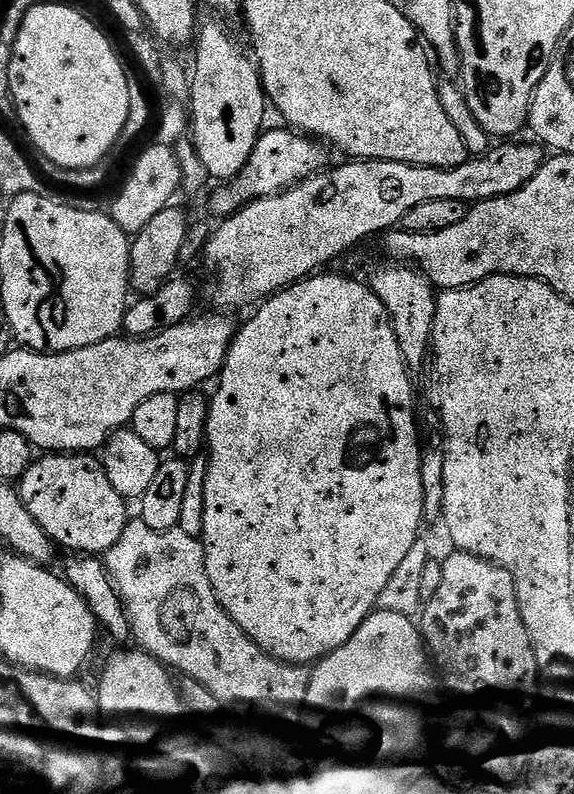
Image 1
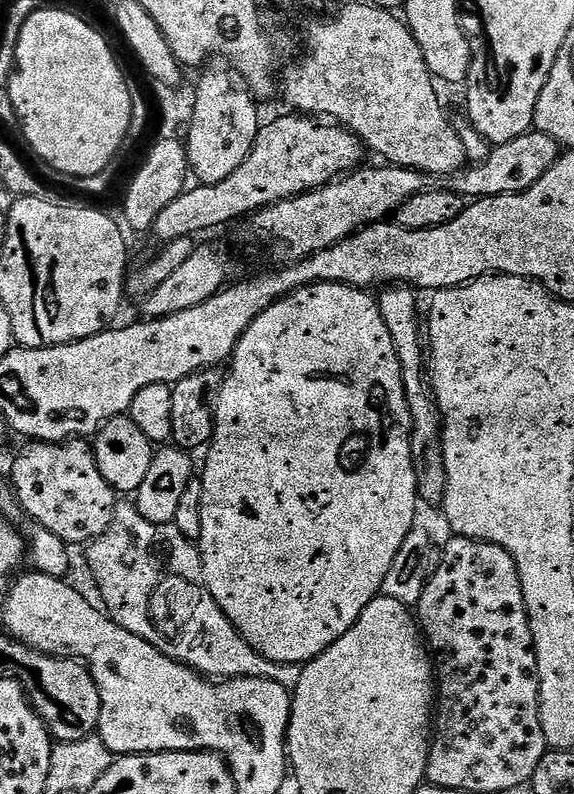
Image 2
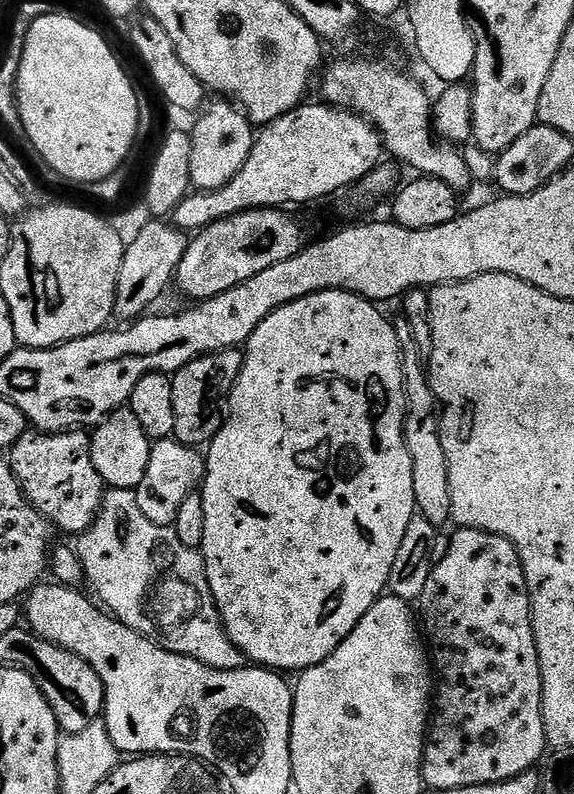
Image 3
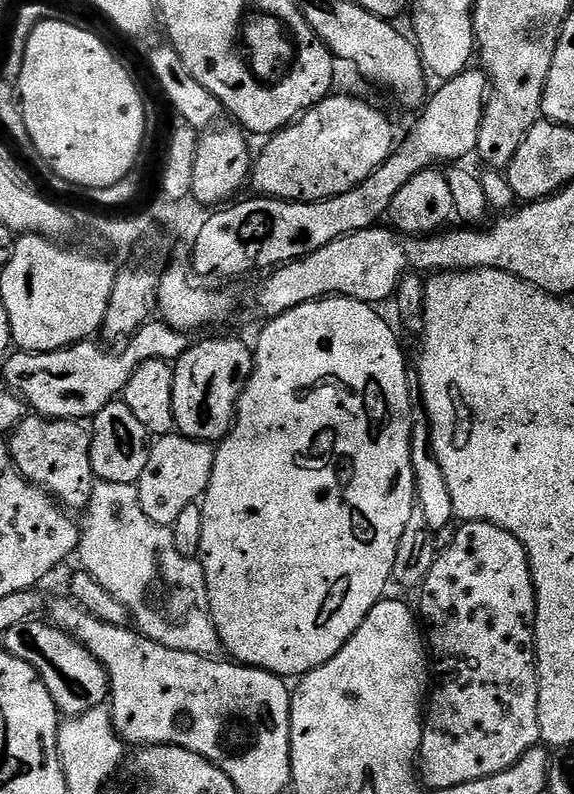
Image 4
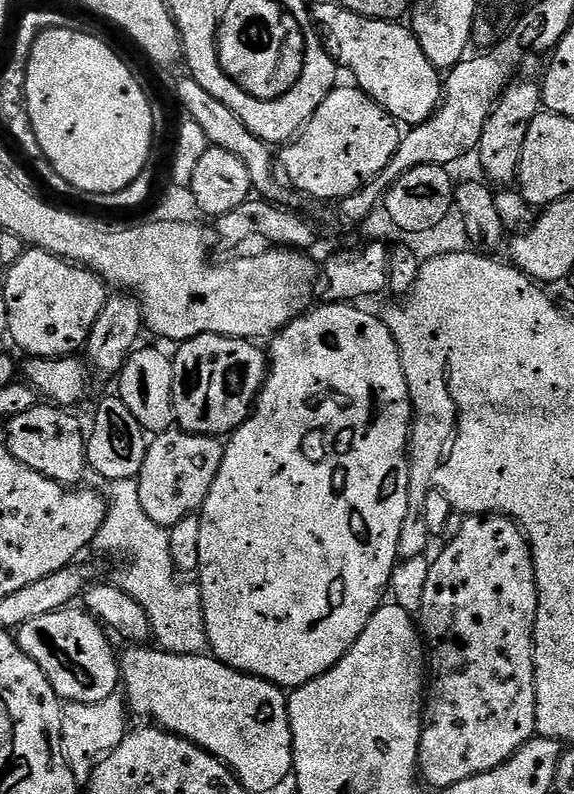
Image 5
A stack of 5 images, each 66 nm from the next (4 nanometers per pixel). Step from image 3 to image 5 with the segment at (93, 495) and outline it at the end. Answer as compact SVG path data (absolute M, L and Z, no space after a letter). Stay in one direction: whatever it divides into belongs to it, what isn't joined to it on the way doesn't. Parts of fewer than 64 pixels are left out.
M40 402L36 407L7 421L6 443L14 458L30 466L30 470L65 486L76 486L83 481L80 479L86 473L88 442L85 429L80 429L79 422L68 412L71 411L48 402Z

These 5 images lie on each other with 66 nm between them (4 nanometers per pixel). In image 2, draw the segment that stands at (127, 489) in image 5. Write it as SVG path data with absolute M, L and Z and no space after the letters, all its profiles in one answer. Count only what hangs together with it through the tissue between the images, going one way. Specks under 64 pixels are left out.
M117 503L116 512L107 530L87 545L88 568L96 579L96 588L104 599L103 607L112 621L130 634L138 634L150 646L154 646L171 660L177 660L187 668L193 668L201 676L215 678L217 681L233 680L235 676L266 678L278 682L289 690L295 689L300 677L301 665L275 664L262 654L258 654L238 634L238 630L226 618L226 614L214 602L210 590L204 581L204 567L200 561L200 549L177 530L175 523L155 524L146 522L138 514L135 503Z

